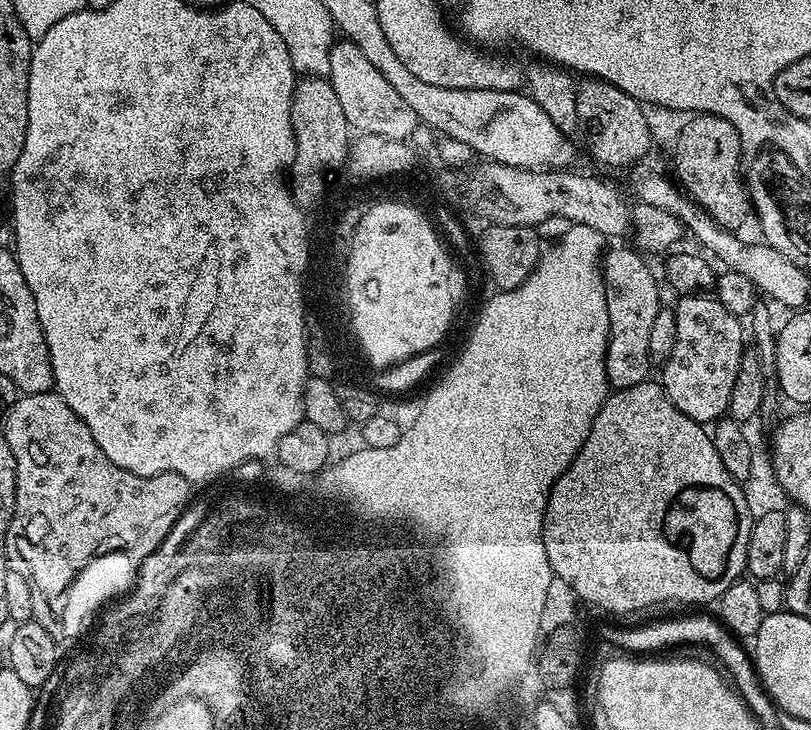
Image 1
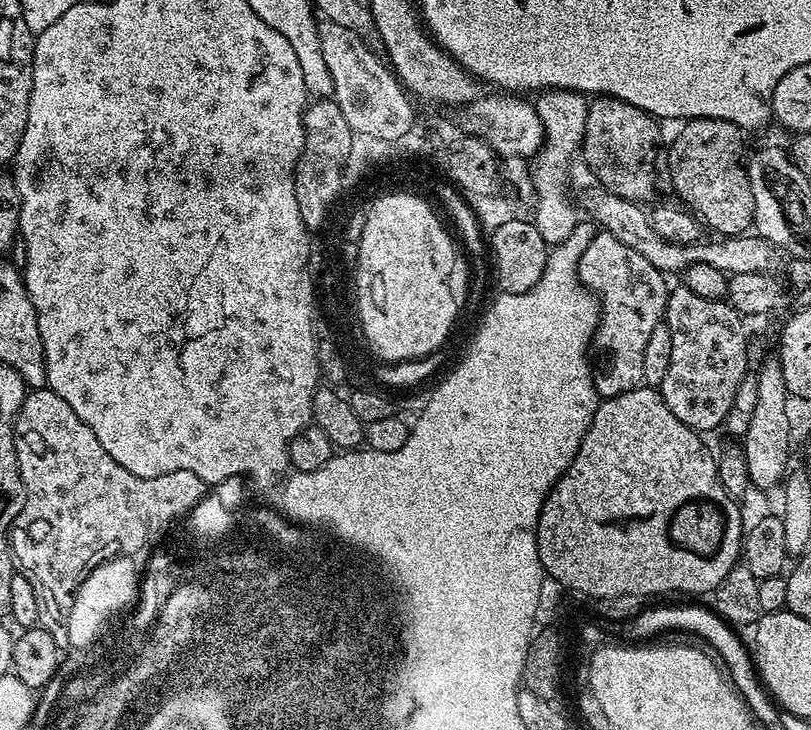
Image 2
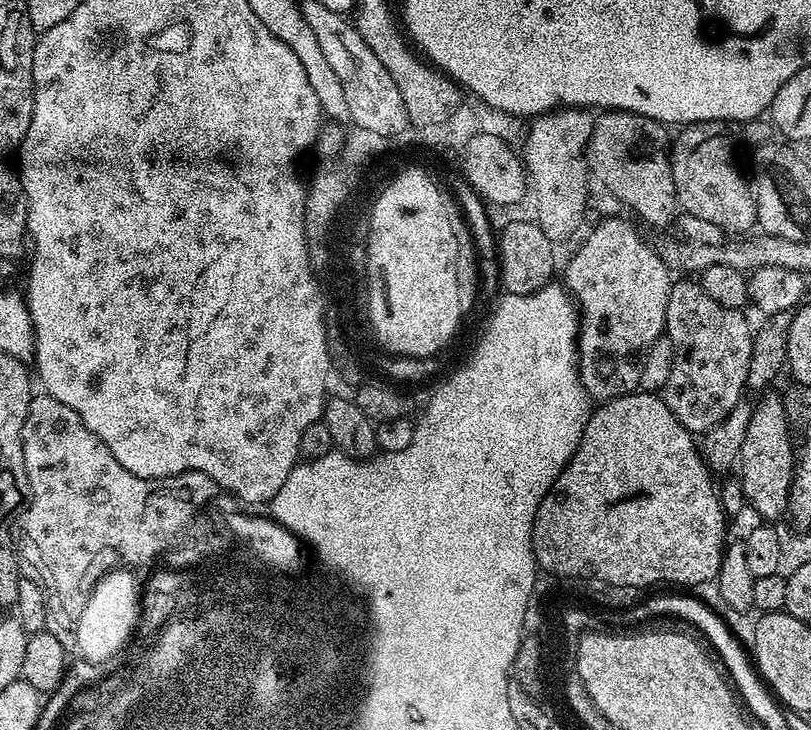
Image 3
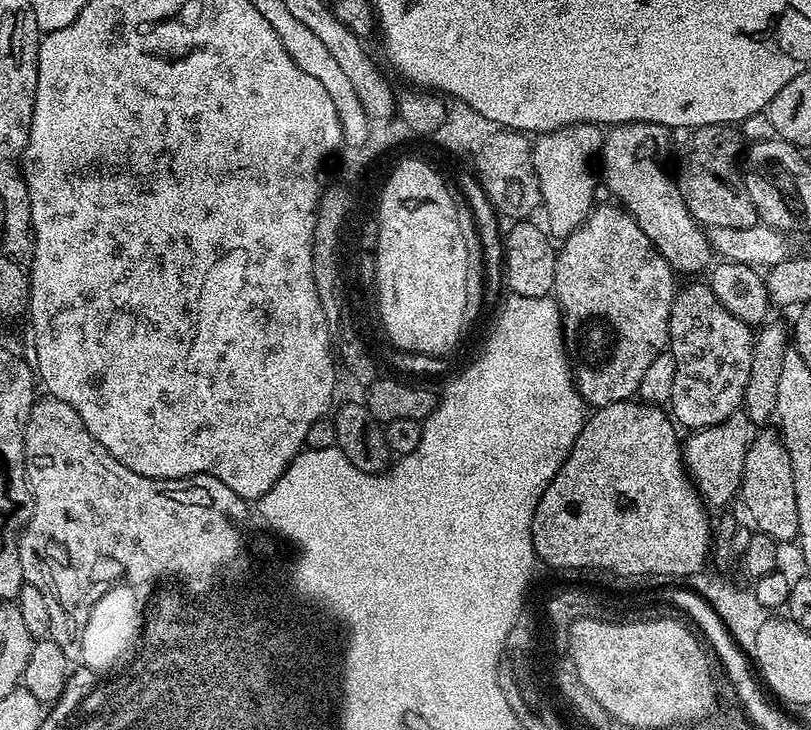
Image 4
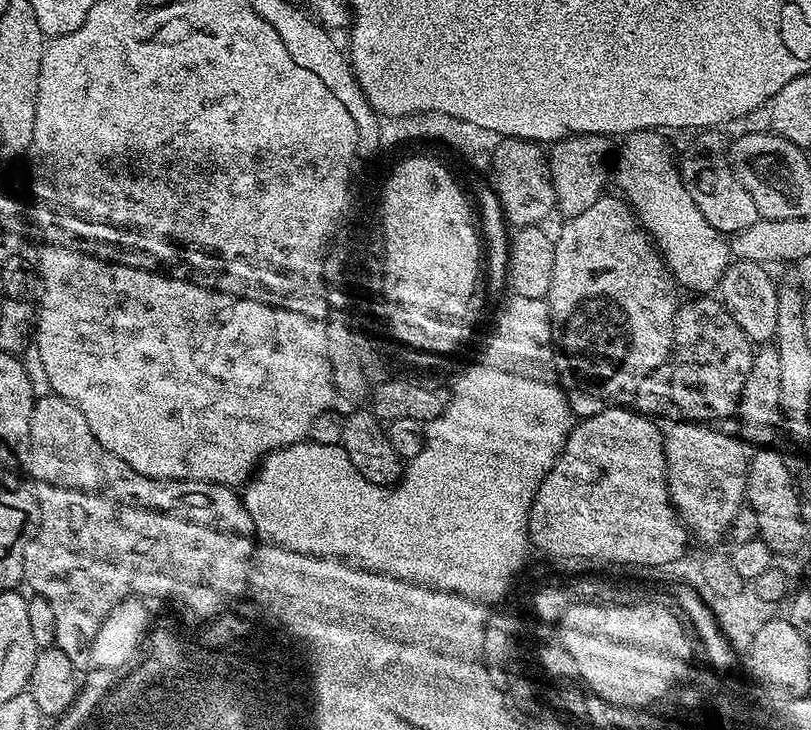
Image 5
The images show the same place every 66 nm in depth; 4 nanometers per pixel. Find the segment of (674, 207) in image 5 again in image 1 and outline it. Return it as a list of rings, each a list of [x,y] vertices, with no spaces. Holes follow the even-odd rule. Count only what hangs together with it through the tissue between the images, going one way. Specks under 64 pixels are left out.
[[[584,78],[576,89],[576,119],[584,128],[584,144],[600,164],[627,169],[653,147],[652,128],[648,125],[645,105],[605,80]]]

